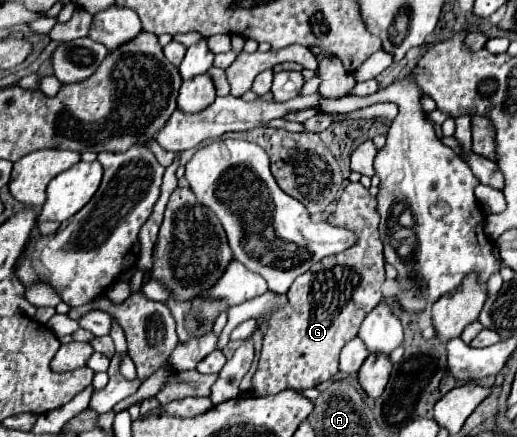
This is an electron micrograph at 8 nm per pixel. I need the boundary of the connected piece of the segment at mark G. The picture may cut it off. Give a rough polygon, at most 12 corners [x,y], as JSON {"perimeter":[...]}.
{"perimeter":[[376,198],[330,224],[358,244],[314,264],[268,318],[250,396],[306,390],[382,302]]}

